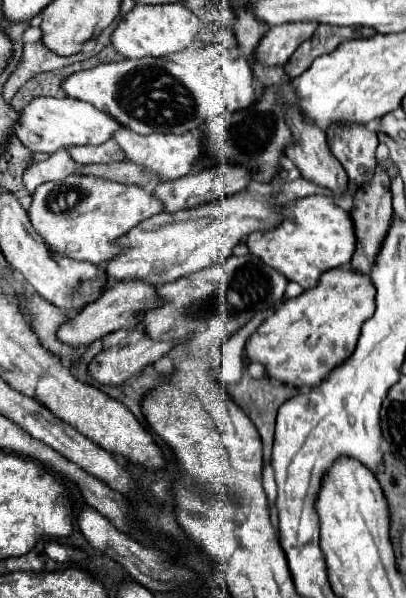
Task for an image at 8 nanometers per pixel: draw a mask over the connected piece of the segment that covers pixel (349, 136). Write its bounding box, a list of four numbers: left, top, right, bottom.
[329,125,377,187]

